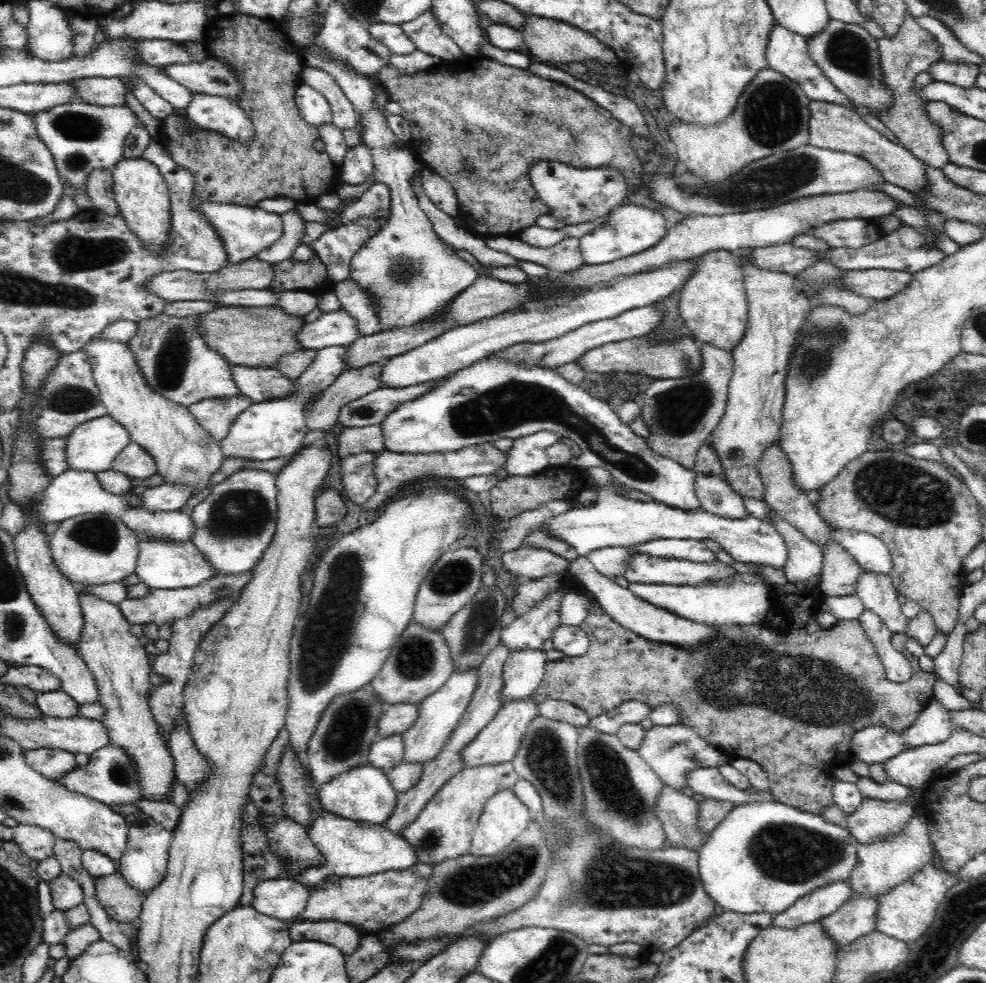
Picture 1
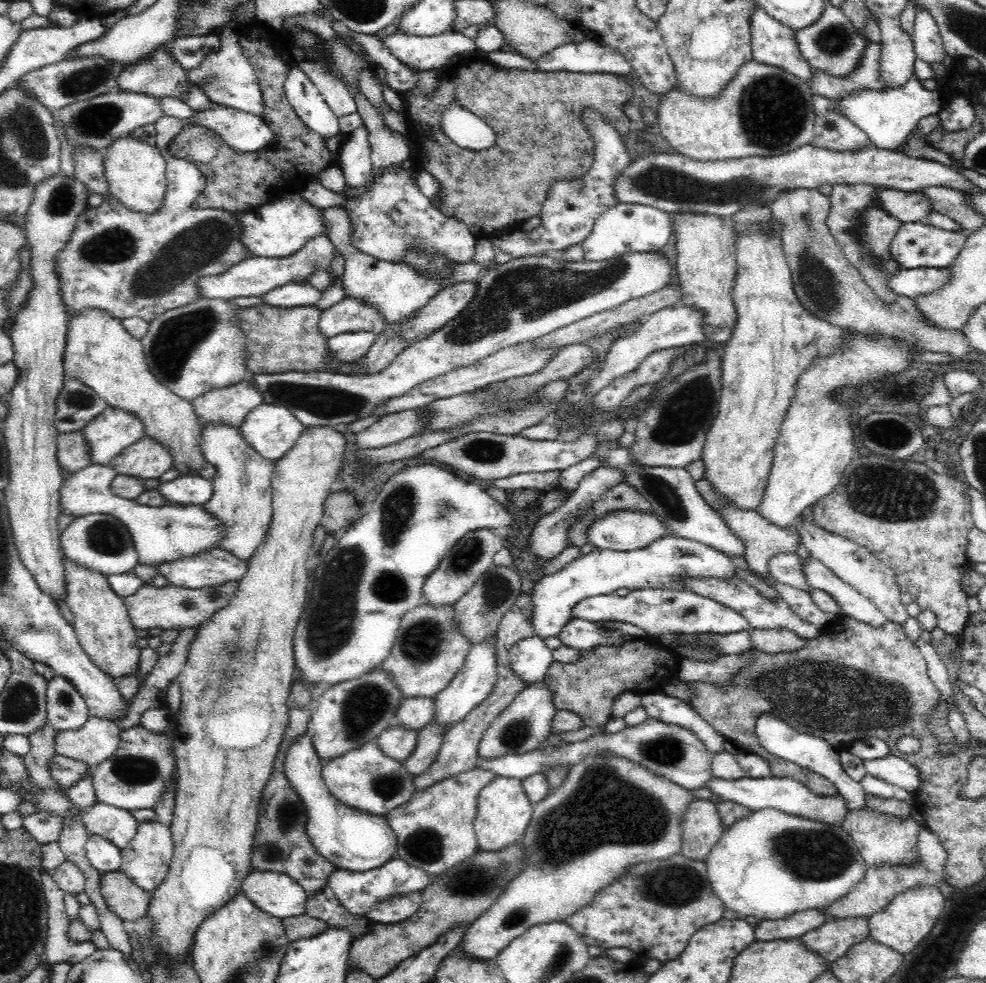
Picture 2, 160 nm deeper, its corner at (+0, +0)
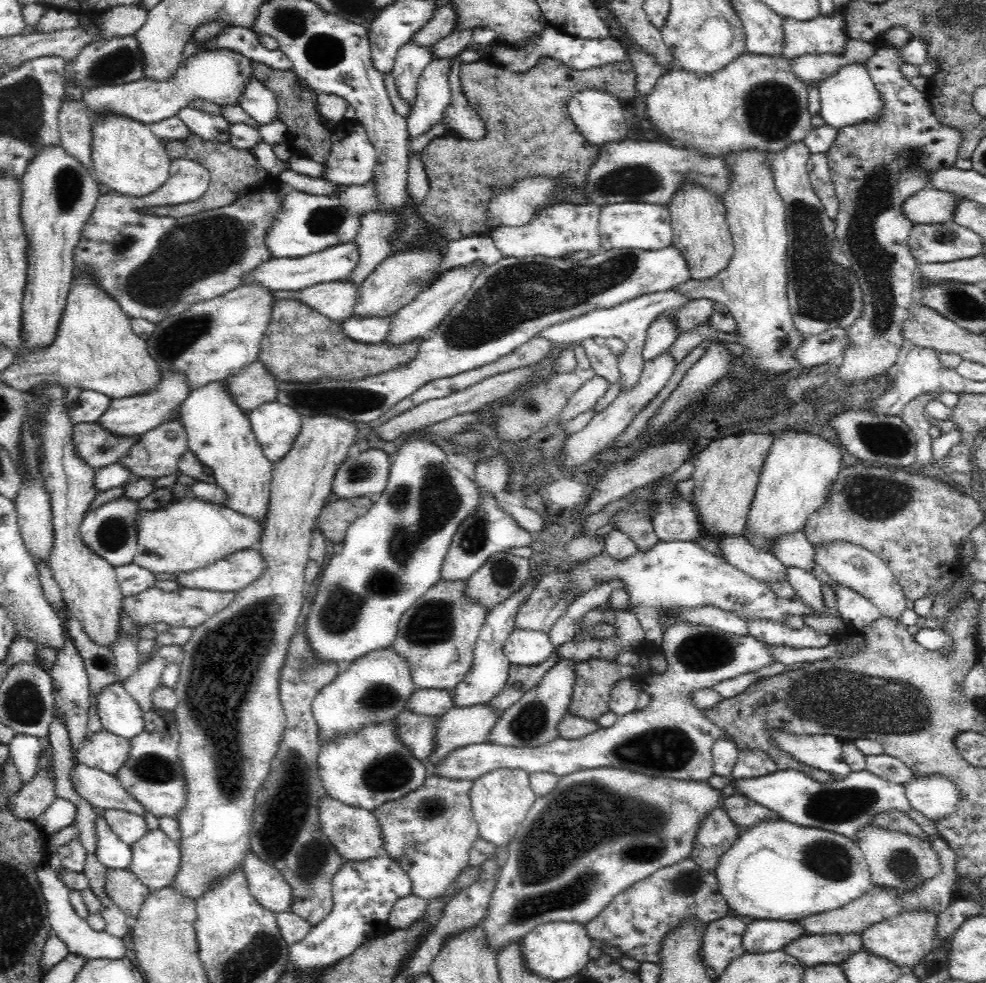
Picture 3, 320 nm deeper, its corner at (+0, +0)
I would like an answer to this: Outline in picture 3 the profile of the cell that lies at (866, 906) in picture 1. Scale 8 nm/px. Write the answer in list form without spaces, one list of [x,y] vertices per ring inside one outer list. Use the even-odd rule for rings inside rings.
[[[859,934],[806,935],[784,946],[782,951],[798,960],[802,967],[841,964],[862,949]]]

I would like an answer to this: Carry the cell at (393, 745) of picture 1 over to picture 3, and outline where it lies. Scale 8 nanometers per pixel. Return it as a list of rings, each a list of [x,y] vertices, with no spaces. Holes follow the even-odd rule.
[[[407,708],[396,717],[395,722],[399,724],[397,736],[418,760],[426,760],[435,749],[439,719],[414,714]]]

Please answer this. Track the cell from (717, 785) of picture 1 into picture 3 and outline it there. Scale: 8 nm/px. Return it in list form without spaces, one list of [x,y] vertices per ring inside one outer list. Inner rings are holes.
[[[777,770],[773,774],[759,778],[732,780],[731,783],[737,786],[738,795],[744,795],[746,798],[777,812],[782,820],[796,823],[798,826],[828,830],[849,839],[852,839],[865,826],[874,825],[873,818],[877,814],[887,810],[907,813],[911,809],[906,795],[904,795],[904,787],[902,785],[882,779],[868,770],[851,771],[844,779],[834,779],[833,782],[828,783],[820,783],[808,775],[798,772],[798,770]]]

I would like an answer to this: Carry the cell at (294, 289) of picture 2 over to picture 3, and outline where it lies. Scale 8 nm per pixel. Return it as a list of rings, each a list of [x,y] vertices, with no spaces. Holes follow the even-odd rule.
[[[351,280],[317,284],[298,291],[298,301],[320,314],[340,323],[354,316],[353,310],[360,298],[360,286]]]

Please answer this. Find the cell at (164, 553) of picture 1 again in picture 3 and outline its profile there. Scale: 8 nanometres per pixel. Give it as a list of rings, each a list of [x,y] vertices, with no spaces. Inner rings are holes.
[[[256,548],[236,551],[226,559],[220,559],[210,566],[178,573],[180,587],[236,592],[252,584],[265,569],[264,557]]]

